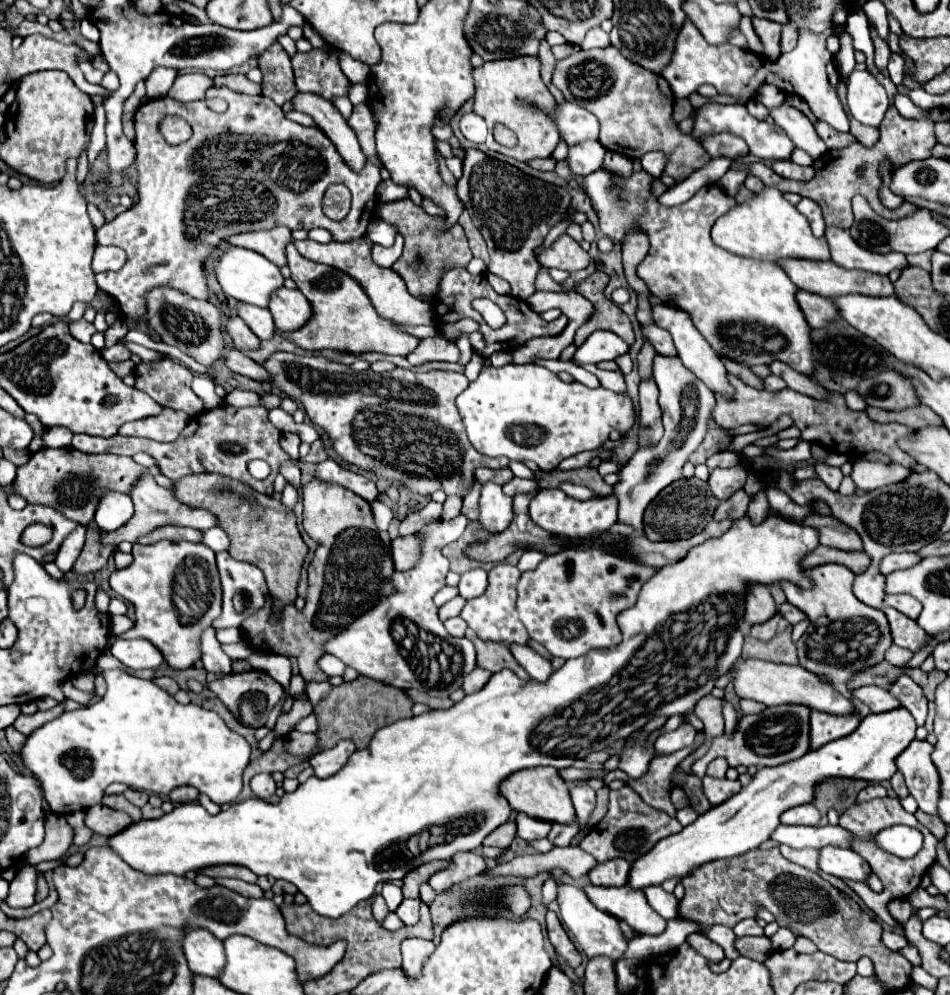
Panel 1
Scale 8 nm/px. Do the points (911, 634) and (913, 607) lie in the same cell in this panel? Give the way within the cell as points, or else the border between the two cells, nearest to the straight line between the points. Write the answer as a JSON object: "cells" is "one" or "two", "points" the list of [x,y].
{"cells":"two","points":[[884,606],[890,606],[891,608],[895,608],[895,610],[902,612],[903,614],[905,614],[905,616],[911,618],[911,620],[917,621]]}

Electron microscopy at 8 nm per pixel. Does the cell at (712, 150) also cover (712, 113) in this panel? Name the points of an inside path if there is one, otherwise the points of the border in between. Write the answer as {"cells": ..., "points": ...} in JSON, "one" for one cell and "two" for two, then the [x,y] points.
{"cells":"two","points":[[699,141],[706,135],[730,132],[747,143],[749,153]]}

